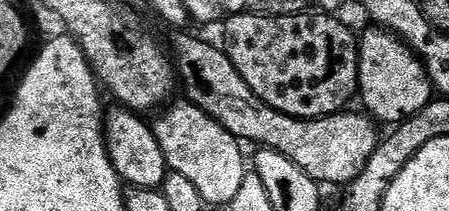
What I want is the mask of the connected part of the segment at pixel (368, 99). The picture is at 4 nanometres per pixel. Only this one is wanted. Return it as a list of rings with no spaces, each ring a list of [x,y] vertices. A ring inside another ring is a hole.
[[[370,27],[363,37],[357,42],[358,47],[358,93],[360,101],[364,106],[365,112],[369,114],[375,122],[390,121],[397,123],[406,121],[416,111],[420,111],[432,99],[432,86],[430,77],[426,74],[425,64],[416,56],[413,49],[405,41],[394,36],[393,33],[381,28]]]

